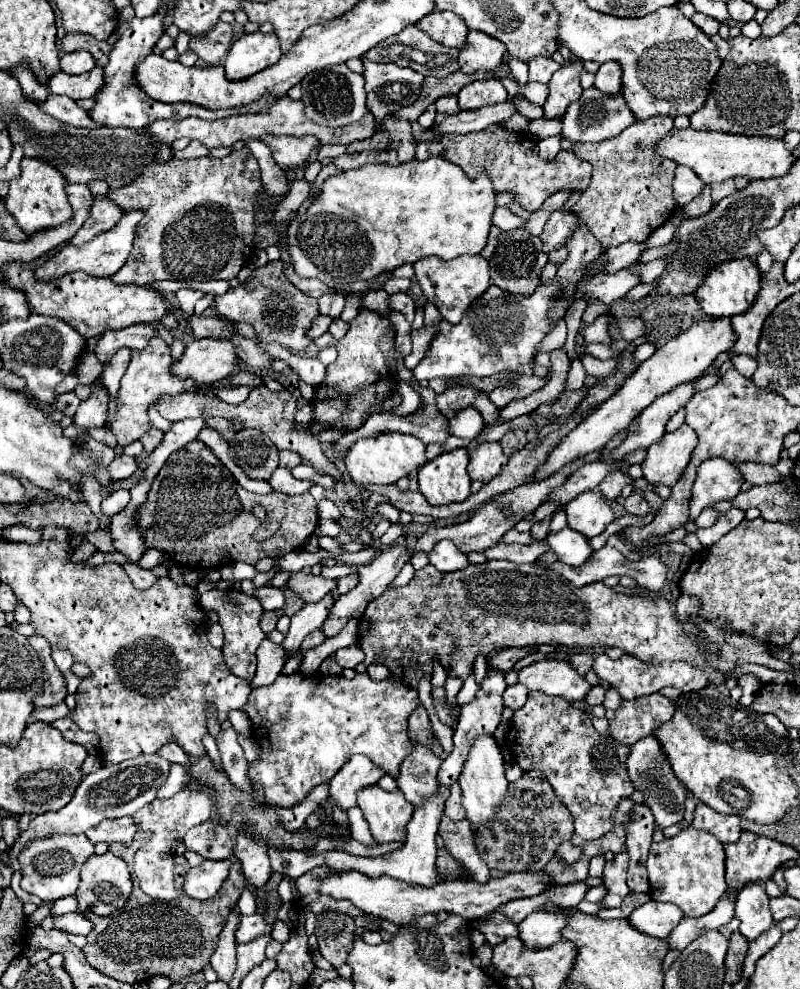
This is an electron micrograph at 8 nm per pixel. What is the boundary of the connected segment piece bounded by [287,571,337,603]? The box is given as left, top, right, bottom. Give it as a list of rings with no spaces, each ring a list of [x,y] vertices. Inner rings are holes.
[[[293,573],[293,577],[287,583],[293,591],[299,591],[301,599],[305,603],[311,603],[315,599],[321,599],[329,591],[337,587],[337,579],[325,579],[323,575],[305,575],[305,573]]]

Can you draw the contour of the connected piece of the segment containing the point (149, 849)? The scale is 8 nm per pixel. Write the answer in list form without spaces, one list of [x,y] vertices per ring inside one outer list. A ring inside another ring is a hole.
[[[189,787],[189,789],[179,791],[171,799],[165,799],[165,801],[155,799],[147,807],[139,809],[133,815],[137,829],[151,833],[151,839],[135,853],[135,863],[133,863],[135,877],[137,877],[139,887],[145,895],[155,897],[155,899],[163,899],[163,901],[175,899],[177,889],[175,889],[175,877],[173,877],[174,847],[183,841],[185,833],[191,827],[207,821],[211,817],[211,811],[213,811],[211,793],[207,789],[201,789],[201,787]]]

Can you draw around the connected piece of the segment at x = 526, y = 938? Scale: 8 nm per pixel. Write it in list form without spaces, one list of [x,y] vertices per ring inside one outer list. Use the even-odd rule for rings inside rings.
[[[535,911],[517,925],[519,939],[529,949],[549,947],[551,943],[559,941],[559,931],[563,929],[565,923],[567,923],[565,915],[559,915],[559,913],[545,915],[543,911]]]

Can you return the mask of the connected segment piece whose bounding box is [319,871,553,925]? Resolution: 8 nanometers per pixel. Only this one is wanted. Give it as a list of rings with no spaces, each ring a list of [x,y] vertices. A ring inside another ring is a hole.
[[[347,871],[341,875],[329,873],[323,879],[319,891],[333,899],[347,899],[363,913],[389,919],[395,925],[407,925],[407,921],[411,921],[411,917],[419,917],[425,913],[441,913],[441,911],[457,913],[457,915],[463,915],[463,919],[475,921],[507,901],[539,895],[541,891],[545,891],[549,887],[551,881],[553,879],[545,871],[527,871],[527,873],[519,873],[519,875],[509,873],[499,879],[489,879],[487,883],[479,883],[473,879],[455,879],[455,881],[435,883],[433,887],[419,887],[419,885],[403,883],[399,879],[391,879],[389,875],[373,879],[359,871]]]

